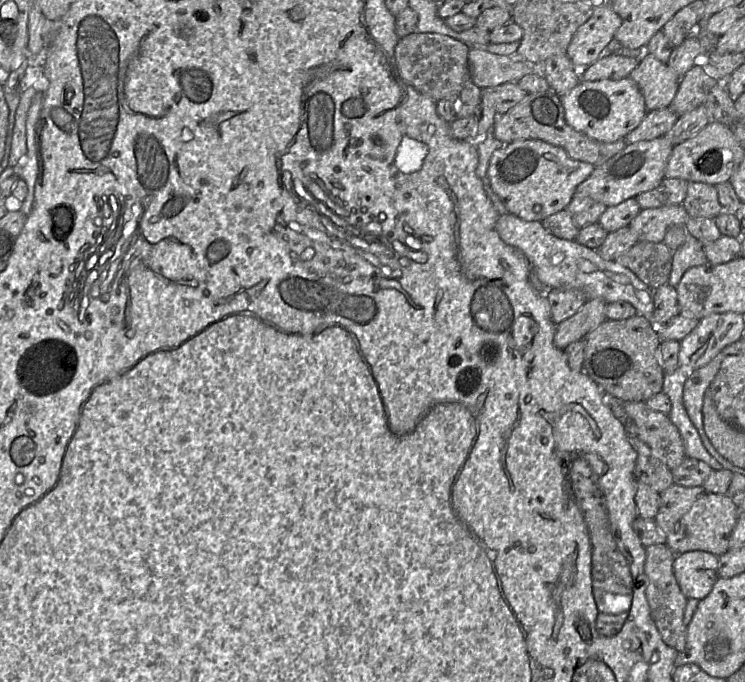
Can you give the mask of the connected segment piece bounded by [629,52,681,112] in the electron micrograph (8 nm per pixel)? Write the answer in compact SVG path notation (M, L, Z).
M650 52L629 75L645 99L647 112L669 107L677 93L680 79L669 67Z

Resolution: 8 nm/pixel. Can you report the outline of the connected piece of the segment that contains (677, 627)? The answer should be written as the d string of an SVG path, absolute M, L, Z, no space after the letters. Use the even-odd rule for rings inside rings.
M666 544L645 547L645 550L646 597L652 619L664 643L681 652L686 646L687 627L684 624L684 613L688 599L680 590L674 577L673 563L676 554Z

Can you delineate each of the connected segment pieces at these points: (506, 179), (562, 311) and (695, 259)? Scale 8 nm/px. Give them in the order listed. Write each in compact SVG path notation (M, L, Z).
M517 140L495 150L490 158L488 177L493 191L510 214L525 221L540 221L563 209L578 185L593 171L594 165L571 158L567 152L541 140Z
M546 289L552 321L558 325L572 317L588 301L586 295L576 289Z
M688 234L684 244L674 251L672 271L668 283L677 288L679 281L688 269L706 263L708 260L704 253L703 244Z

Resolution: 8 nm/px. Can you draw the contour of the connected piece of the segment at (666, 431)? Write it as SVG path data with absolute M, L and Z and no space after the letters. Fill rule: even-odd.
M645 402L623 403L637 426L637 438L644 442L670 470L686 458L684 443L670 417L651 409Z

